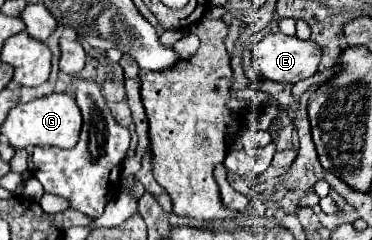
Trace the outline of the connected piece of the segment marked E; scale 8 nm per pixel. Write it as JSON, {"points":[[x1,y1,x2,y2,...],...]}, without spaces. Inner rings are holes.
{"points":[[270,32,252,48,252,68,264,78,282,84,296,84,298,80,310,78,316,74,320,64,320,50,312,40,298,40,296,36,286,36,282,32]]}

